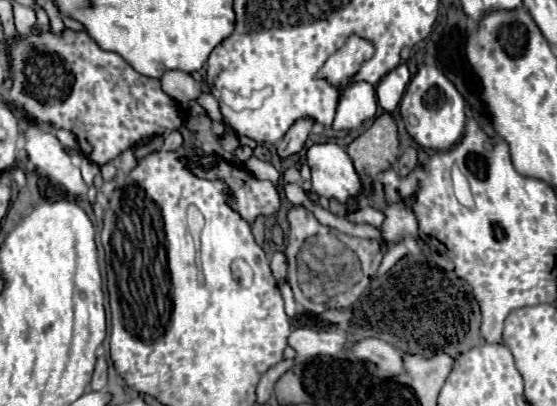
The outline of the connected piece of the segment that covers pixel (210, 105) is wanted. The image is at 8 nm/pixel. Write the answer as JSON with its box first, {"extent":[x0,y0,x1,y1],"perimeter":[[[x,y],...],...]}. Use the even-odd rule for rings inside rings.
{"extent":[197,92,225,125],"perimeter":[[[203,92],[197,99],[197,102],[202,107],[204,107],[204,110],[206,111],[207,115],[211,118],[211,120],[220,121],[225,125],[222,114],[220,112],[219,103],[211,93]]]}

